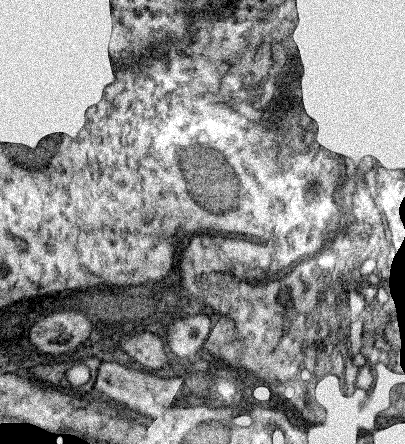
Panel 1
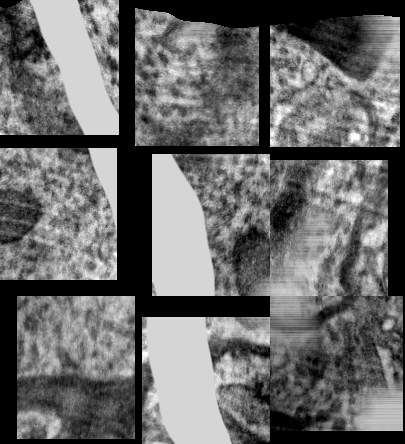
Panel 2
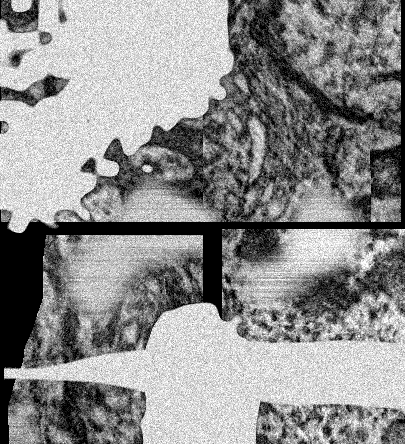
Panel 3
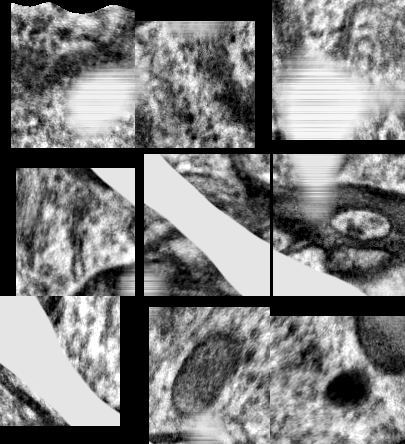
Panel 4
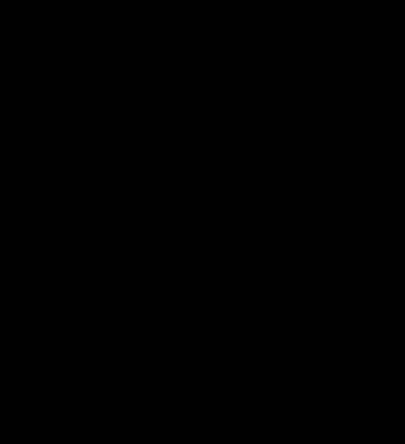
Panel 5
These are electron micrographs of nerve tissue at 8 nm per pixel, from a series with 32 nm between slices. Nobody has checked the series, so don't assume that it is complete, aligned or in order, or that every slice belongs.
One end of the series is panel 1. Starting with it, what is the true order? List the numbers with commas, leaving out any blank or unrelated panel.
1, 2, 3, 4

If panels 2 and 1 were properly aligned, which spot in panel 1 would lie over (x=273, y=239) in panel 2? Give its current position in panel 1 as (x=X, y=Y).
(x=265, y=140)

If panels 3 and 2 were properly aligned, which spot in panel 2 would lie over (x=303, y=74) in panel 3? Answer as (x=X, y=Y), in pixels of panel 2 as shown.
(x=334, y=301)

